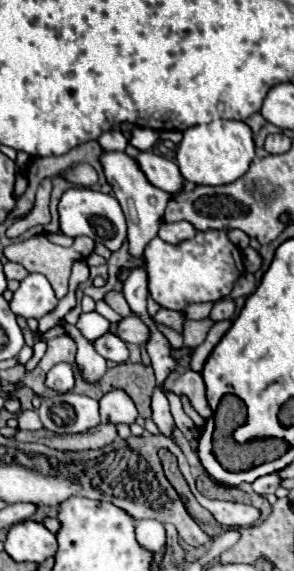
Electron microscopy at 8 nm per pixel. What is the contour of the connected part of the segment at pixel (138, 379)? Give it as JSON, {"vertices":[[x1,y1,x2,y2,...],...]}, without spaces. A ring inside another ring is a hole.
{"vertices":[[116,364,116,366,108,368,106,374,96,384,90,384,90,382,82,380,82,376,80,376,74,386,74,392,100,400,112,388,122,388,134,400,140,416,144,416,144,418,152,416,150,400,152,400,154,388,156,388,156,378,154,378,152,366]]}

